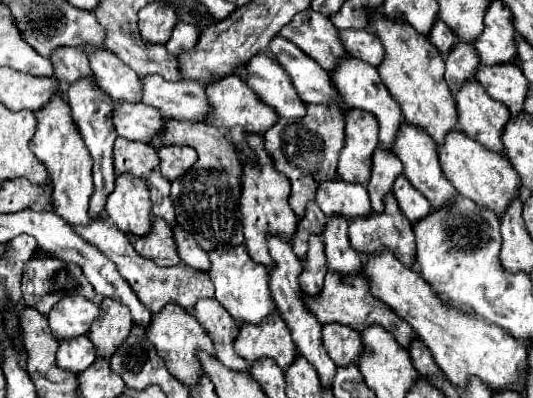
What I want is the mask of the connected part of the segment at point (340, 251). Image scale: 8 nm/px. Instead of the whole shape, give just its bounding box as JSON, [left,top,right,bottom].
[322,217,362,275]

